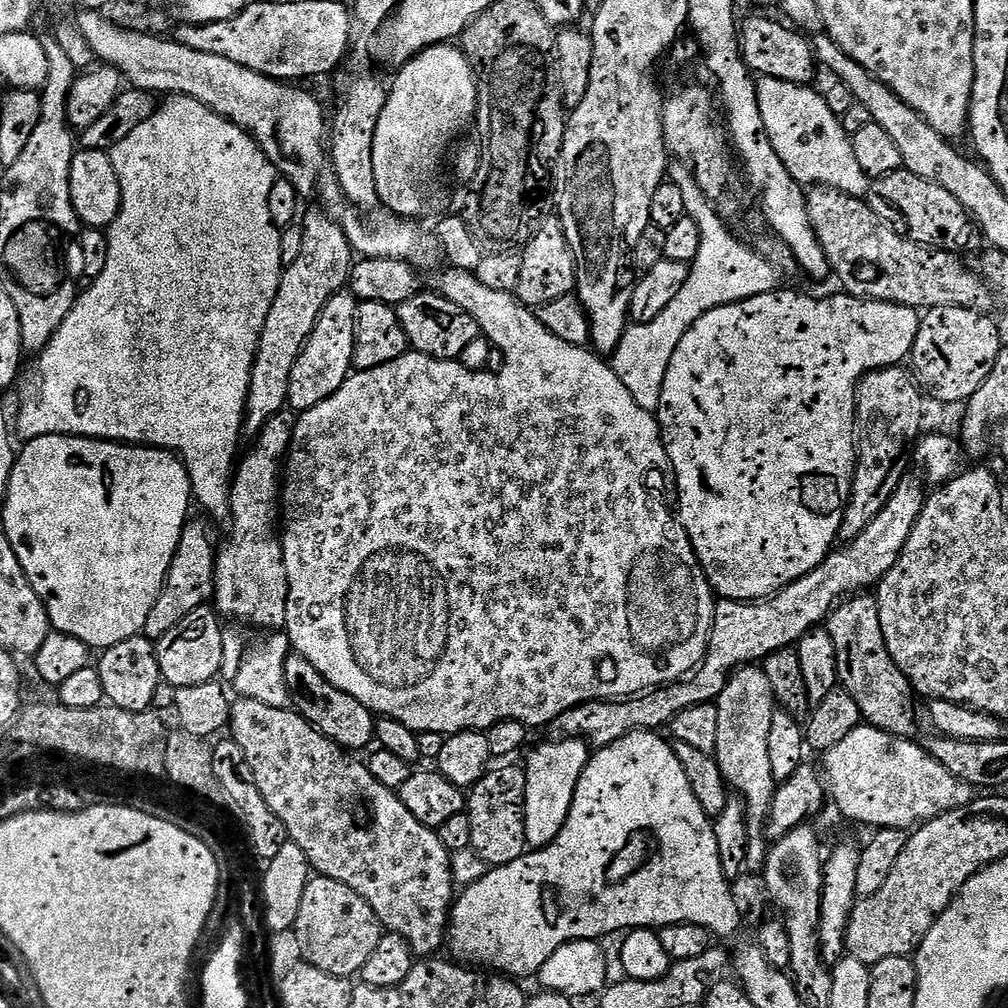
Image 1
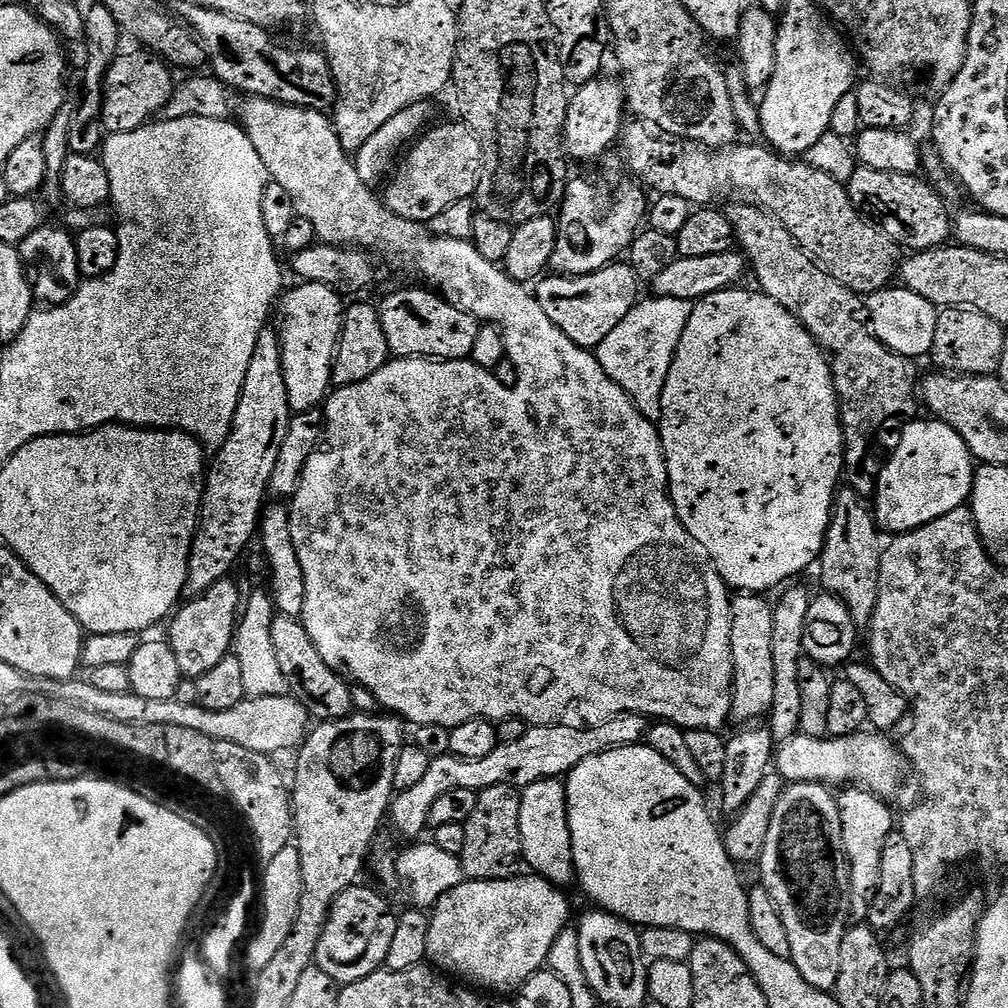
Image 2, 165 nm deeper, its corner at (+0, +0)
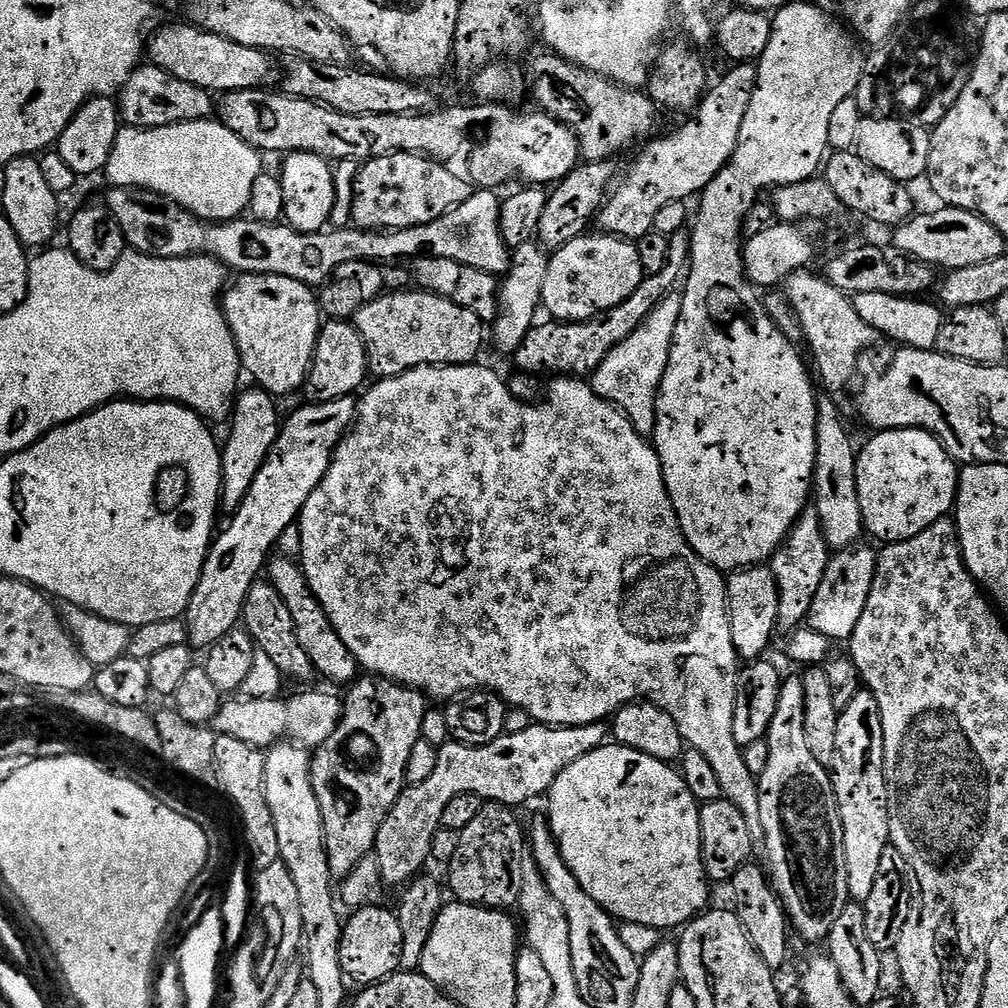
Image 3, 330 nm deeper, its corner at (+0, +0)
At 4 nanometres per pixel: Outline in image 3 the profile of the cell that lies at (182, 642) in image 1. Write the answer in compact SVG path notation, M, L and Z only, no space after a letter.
M351 395L321 404L304 402L289 416L287 413L280 425L276 445L262 470L258 470L258 478L254 478L250 490L246 490L246 498L242 498L238 510L231 513L229 520L232 521L224 529L219 529L208 550L186 613L186 636L193 649L211 648L218 638L222 638L222 634L241 623L246 594L250 594L252 585L257 583L259 576L256 575L265 571L282 534L299 521L302 506L306 506L310 494L314 494L322 478L326 478L326 470L330 470L336 447L356 423L357 407L357 397Z

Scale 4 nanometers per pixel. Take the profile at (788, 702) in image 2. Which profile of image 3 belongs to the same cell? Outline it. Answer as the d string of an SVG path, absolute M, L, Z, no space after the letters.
M805 510L794 522L788 536L772 555L770 567L778 582L778 618L777 625L781 629L795 630L807 621L810 602L814 602L814 594L818 594L818 586L826 575L826 566L830 559L830 549L822 522L815 510Z

